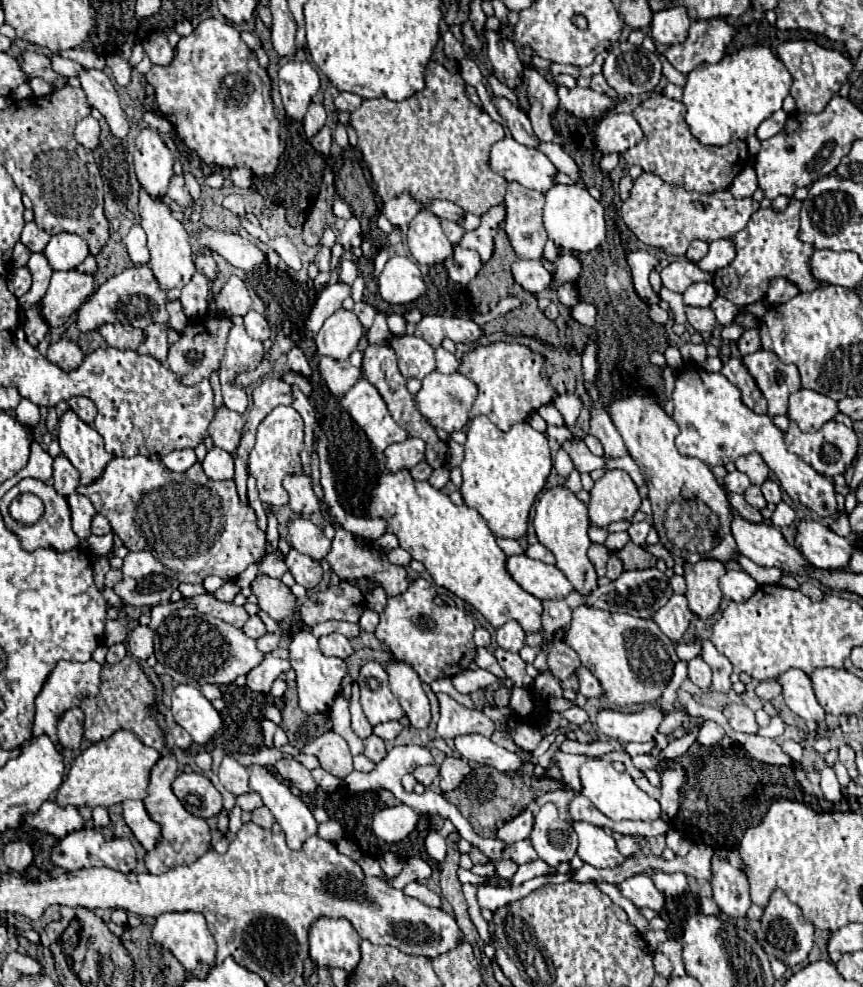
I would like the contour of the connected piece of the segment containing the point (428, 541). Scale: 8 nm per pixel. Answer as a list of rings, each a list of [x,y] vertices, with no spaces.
[[[403,468],[395,474],[387,470],[379,472],[369,490],[365,516],[383,518],[387,532],[399,538],[399,546],[405,548],[413,560],[425,564],[433,582],[469,602],[491,626],[499,628],[507,620],[517,620],[527,634],[541,630],[541,600],[525,592],[509,576],[505,570],[507,556],[497,546],[495,536],[477,510],[465,504],[455,506],[445,492],[433,488],[427,480],[415,480],[409,470]]]

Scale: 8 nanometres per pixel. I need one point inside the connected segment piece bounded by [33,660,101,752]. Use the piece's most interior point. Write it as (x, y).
(70, 682)

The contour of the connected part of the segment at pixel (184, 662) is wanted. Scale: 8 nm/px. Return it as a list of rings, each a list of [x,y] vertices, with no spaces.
[[[179,608],[163,620],[157,628],[155,656],[157,662],[165,666],[165,672],[179,684],[231,684],[237,676],[249,674],[249,670],[263,660],[263,654],[257,650],[253,638],[195,608]]]

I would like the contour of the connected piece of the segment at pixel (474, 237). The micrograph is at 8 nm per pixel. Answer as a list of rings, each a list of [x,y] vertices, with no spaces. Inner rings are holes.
[[[499,204],[495,208],[491,208],[487,214],[483,214],[481,218],[481,226],[473,232],[467,232],[463,236],[463,240],[459,242],[463,248],[473,248],[479,252],[481,260],[487,262],[493,254],[493,236],[497,230],[497,224],[505,220],[505,206]]]

